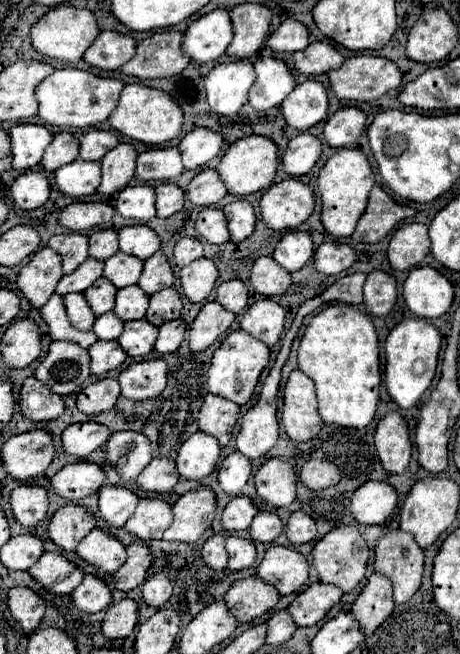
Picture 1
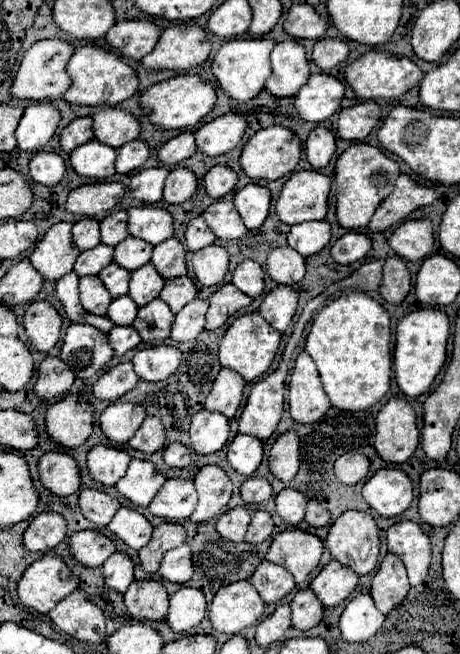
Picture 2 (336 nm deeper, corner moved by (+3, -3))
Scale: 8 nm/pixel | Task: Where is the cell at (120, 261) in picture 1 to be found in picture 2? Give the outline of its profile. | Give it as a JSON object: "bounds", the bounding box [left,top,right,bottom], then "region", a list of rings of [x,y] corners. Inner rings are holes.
{"bounds":[115,236,153,272],"region":[[[129,236],[115,246],[115,262],[133,272],[151,260],[151,252],[153,246],[149,242]]]}

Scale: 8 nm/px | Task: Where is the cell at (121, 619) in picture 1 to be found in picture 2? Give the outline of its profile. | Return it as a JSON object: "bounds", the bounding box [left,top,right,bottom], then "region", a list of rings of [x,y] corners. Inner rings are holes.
{"bounds":[125,580,169,622],"region":[[[135,580],[125,592],[125,606],[141,622],[163,620],[169,608],[169,594],[159,580]]]}

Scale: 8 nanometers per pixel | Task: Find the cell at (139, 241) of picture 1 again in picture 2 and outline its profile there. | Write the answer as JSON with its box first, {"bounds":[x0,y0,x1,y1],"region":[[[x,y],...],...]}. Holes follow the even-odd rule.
{"bounds":[129,206,173,244],"region":[[[139,206],[129,210],[129,234],[149,244],[161,244],[173,236],[173,216],[165,208]]]}

